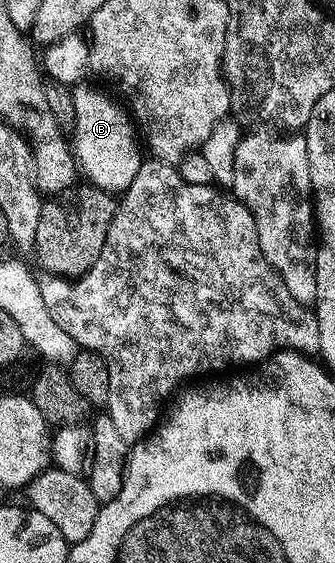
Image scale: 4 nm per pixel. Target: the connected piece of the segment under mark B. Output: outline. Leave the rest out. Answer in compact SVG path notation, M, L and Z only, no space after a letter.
M80 82L72 87L73 134L71 142L78 167L83 170L94 187L119 194L127 190L137 176L143 161L139 150L137 128L128 114L105 93Z

